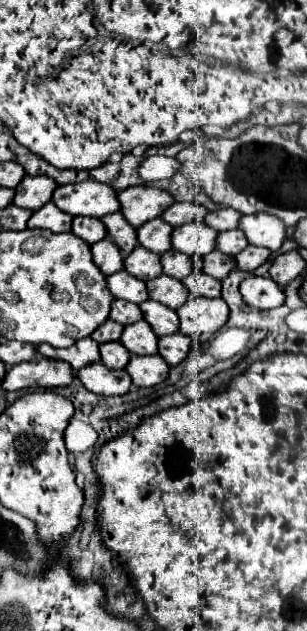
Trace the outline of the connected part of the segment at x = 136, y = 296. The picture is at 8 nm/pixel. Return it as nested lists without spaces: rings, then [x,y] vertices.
[[[122,269],[114,275],[108,275],[106,283],[116,299],[126,299],[126,301],[132,301],[136,305],[140,305],[142,301],[148,299],[146,283],[134,275],[130,275],[126,269]]]

